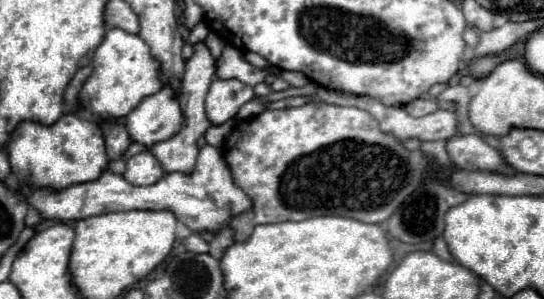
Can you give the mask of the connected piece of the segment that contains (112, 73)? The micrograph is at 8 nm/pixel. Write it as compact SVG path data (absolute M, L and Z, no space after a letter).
M109 29L103 43L95 49L93 73L81 89L81 105L93 117L119 119L161 87L161 65L151 55L149 45L139 35L125 33L123 29Z

